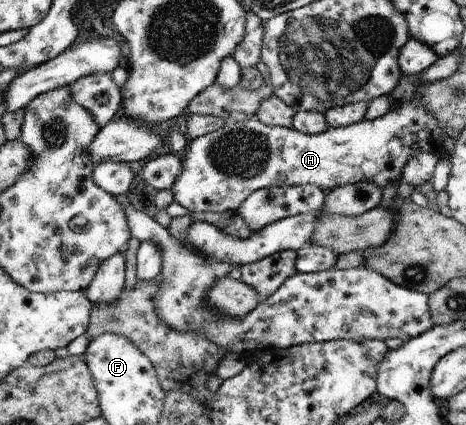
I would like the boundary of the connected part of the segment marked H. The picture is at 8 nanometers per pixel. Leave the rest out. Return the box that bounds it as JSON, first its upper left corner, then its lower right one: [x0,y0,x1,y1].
[170,97,446,213]

